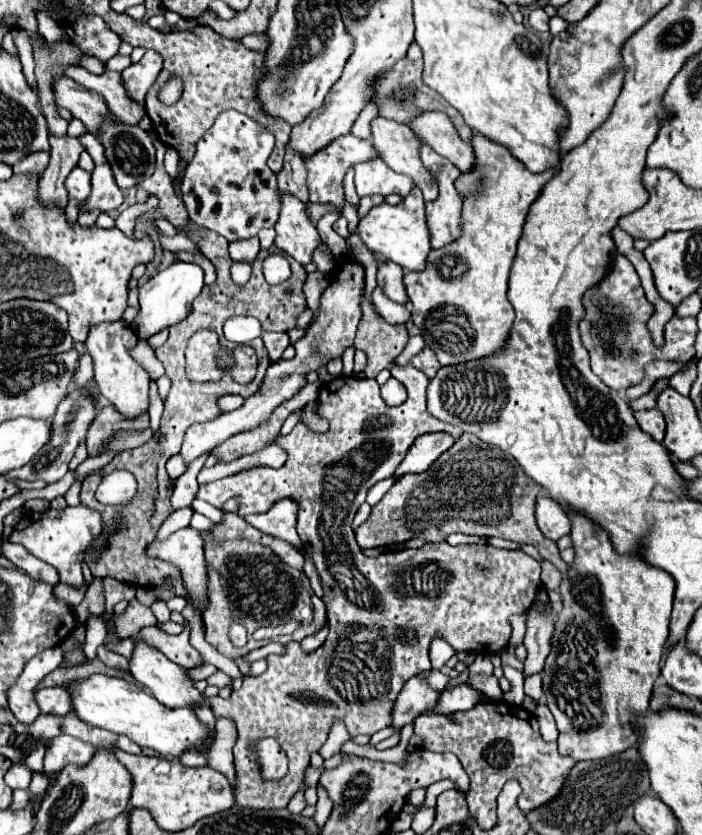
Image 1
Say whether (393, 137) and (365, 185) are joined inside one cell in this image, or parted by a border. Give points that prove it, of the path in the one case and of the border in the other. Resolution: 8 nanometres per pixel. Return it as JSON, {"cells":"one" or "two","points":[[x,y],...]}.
{"cells":"two","points":[[377,157],[383,160],[394,172],[399,172],[412,178],[415,187]]}

